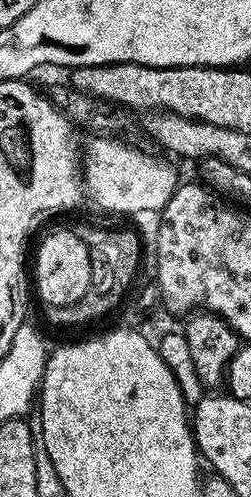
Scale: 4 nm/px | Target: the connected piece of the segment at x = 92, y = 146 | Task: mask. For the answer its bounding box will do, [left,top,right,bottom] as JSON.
[82,136,178,214]

